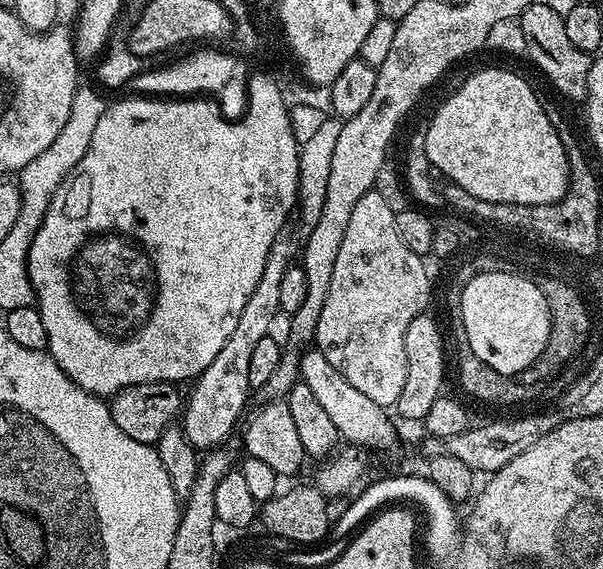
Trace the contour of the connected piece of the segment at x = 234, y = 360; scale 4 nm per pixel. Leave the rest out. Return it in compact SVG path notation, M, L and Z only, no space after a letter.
M288 235L277 236L274 246L270 246L262 278L258 278L258 286L254 286L246 306L242 306L242 314L238 314L238 326L234 326L230 338L226 338L226 346L218 350L214 362L210 362L210 366L206 366L206 370L202 370L202 374L195 377L191 385L192 393L189 396L187 393L186 403L182 408L182 427L186 438L197 450L212 450L223 445L220 443L231 434L248 404L250 358L258 346L258 341L273 331L272 323L275 322L276 316L281 315L282 274L286 274L286 270L293 267L294 257L298 252L298 240Z

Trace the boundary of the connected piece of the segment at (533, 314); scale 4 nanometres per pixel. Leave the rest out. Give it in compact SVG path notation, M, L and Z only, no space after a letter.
M514 273L478 275L462 292L460 304L470 350L502 375L515 377L526 370L550 338L550 310L542 290Z

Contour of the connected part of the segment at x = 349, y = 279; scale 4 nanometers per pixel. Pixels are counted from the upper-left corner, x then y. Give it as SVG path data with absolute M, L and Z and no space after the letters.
M375 190L358 198L358 206L354 206L354 211L350 214L350 223L346 226L346 235L342 237L342 246L338 249L338 258L334 262L334 274L330 277L330 294L326 294L326 306L322 306L322 318L318 318L318 330L314 341L315 347L322 354L326 354L330 366L334 366L334 370L338 370L338 374L342 374L342 378L346 378L350 386L355 386L359 392L366 394L366 398L382 406L395 406L398 402L398 394L402 394L402 386L406 386L406 330L410 322L414 322L414 318L425 315L427 308L424 307L427 306L428 299L432 300L434 296L432 280L428 277L427 266L424 265L425 257L414 254L414 250L410 250L410 246L402 242L396 225L396 213L390 210L390 206L382 199L382 194L378 194Z

